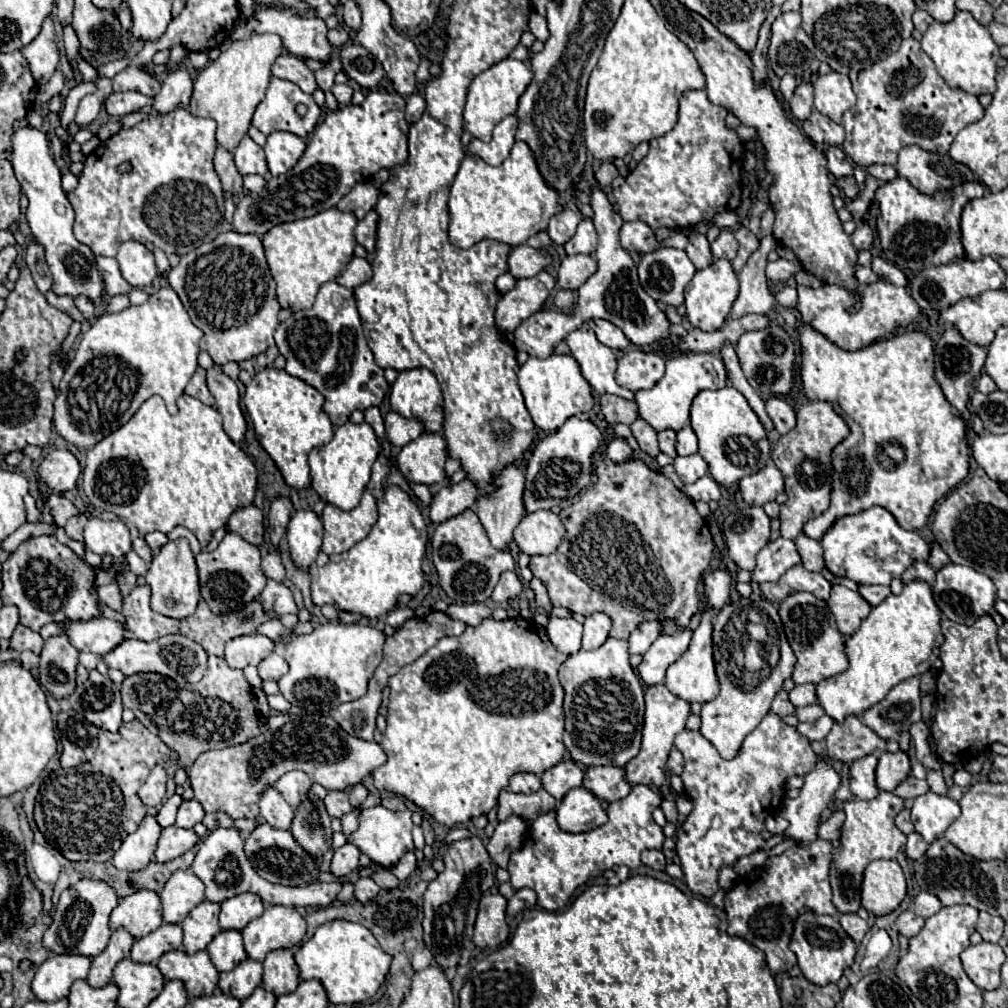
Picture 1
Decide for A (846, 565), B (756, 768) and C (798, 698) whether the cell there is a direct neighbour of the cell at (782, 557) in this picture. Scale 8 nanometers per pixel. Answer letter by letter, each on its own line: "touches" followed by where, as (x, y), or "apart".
A: apart
B: apart
C: apart

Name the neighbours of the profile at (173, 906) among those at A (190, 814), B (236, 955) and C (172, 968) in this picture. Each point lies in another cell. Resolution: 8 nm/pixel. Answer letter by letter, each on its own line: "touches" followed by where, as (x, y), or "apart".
A: apart
B: apart
C: apart

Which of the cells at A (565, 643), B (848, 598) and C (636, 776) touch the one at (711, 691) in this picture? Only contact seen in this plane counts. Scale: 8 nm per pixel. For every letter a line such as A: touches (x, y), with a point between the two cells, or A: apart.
A: apart
B: apart
C: touches (674, 694)

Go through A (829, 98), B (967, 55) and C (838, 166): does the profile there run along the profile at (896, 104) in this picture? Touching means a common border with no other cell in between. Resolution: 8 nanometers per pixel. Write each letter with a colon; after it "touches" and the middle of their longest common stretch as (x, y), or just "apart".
A: touches (852, 106)
B: touches (941, 75)
C: touches (848, 155)

